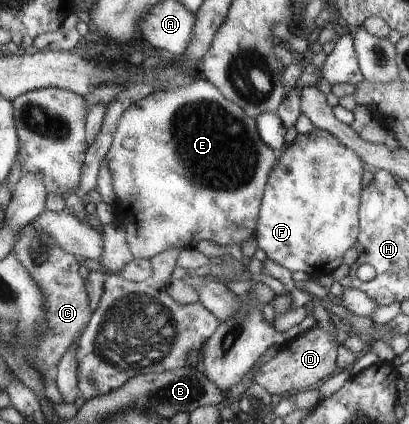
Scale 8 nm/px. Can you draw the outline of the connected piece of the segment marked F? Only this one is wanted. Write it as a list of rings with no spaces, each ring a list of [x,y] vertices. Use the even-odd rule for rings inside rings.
[[[321,129],[312,130],[309,134],[298,133],[296,139],[280,154],[278,162],[273,167],[271,174],[268,176],[266,189],[263,195],[262,207],[259,209],[258,231],[255,233],[258,248],[266,253],[270,261],[276,262],[280,267],[286,268],[290,273],[299,271],[300,275],[304,272],[311,278],[316,276],[326,276],[331,274],[332,270],[336,270],[342,264],[342,256],[348,248],[352,248],[356,244],[358,237],[358,206],[360,205],[360,194],[362,193],[362,174],[364,174],[363,160],[359,154],[343,145],[338,138],[331,133]]]

